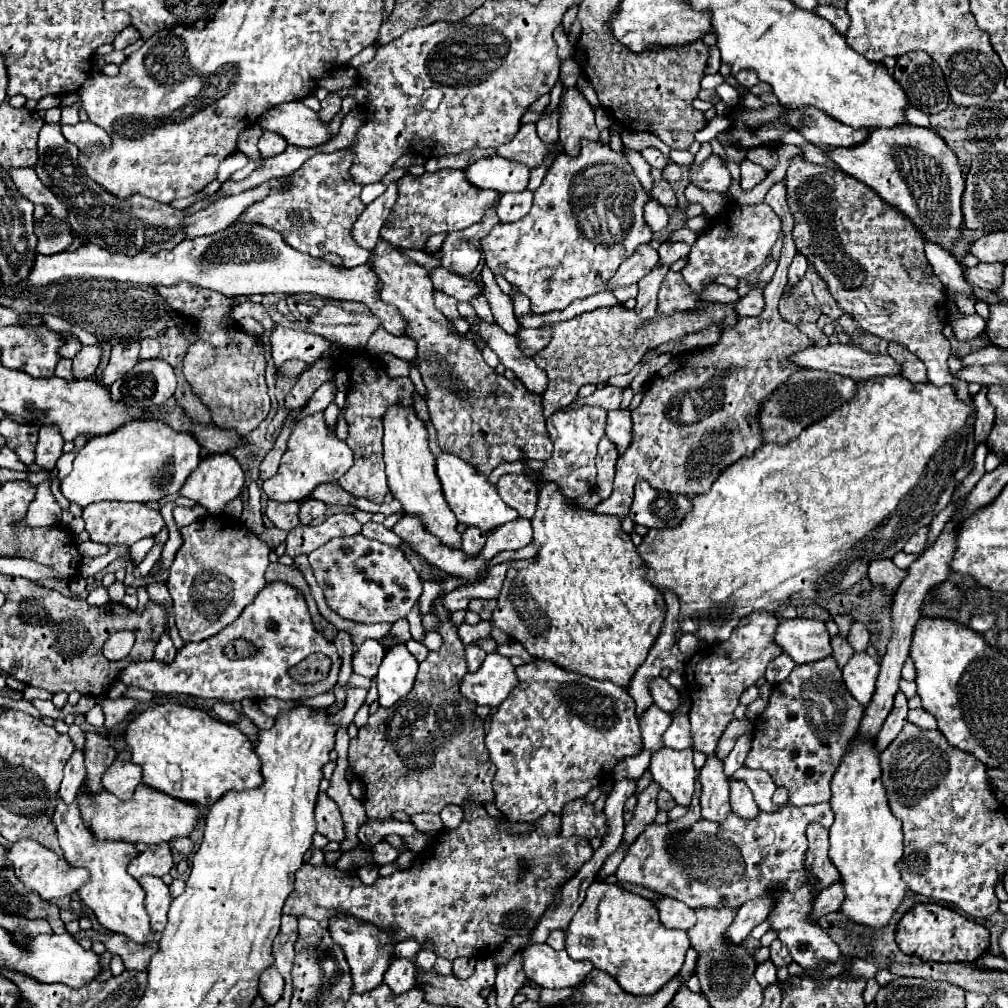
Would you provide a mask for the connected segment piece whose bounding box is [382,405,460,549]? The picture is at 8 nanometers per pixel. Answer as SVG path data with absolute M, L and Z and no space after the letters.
M390 405L382 417L384 423L384 463L388 475L388 487L392 495L402 503L406 513L420 515L424 527L436 535L444 545L460 547L460 533L456 531L456 517L448 509L444 501L444 493L440 489L440 481L436 477L434 455L428 447L428 431L422 419L418 419L412 407Z

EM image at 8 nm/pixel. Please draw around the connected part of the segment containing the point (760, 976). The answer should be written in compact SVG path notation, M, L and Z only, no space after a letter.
M770 959L757 965L754 976L763 989L778 981L777 968Z

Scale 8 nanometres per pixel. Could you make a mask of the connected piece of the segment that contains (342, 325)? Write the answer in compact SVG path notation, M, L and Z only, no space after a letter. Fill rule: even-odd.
M326 305L308 321L308 331L322 335L336 347L362 349L378 325L380 319L374 315L356 315L334 305Z

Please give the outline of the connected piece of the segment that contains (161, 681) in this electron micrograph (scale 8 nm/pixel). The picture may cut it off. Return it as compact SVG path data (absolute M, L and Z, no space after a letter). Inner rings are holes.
M274 581L274 583L266 583L264 589L260 589L260 593L254 597L252 605L248 605L248 609L244 609L244 613L232 623L228 625L224 631L220 631L216 637L210 637L210 639L204 639L200 643L186 643L182 649L178 649L176 653L176 659L172 663L162 663L162 661L156 661L156 659L150 659L150 661L136 661L136 663L128 663L124 667L124 671L120 671L120 681L124 685L134 685L134 687L140 687L140 689L146 689L146 691L152 691L152 693L168 693L168 695L194 695L194 697L206 697L206 699L222 699L222 701L242 701L244 697L248 699L262 699L262 697L278 697L278 699L284 699L284 701L290 701L290 699L304 699L304 697L314 697L314 695L320 695L320 693L326 693L330 691L336 681L338 681L338 671L340 671L340 657L336 653L336 647L326 641L312 625L312 619L310 619L310 613L308 613L308 607L306 607L306 601L304 601L304 595L288 585L288 583L282 583L282 581ZM236 637L244 637L248 641L252 641L258 649L258 657L254 659L242 659L242 661L230 661L226 659L224 655L224 645ZM310 653L324 653L332 659L332 669L328 673L326 679L318 681L318 683L296 683L294 679L288 677L288 669L294 667L296 663L300 663L302 659L306 659Z

